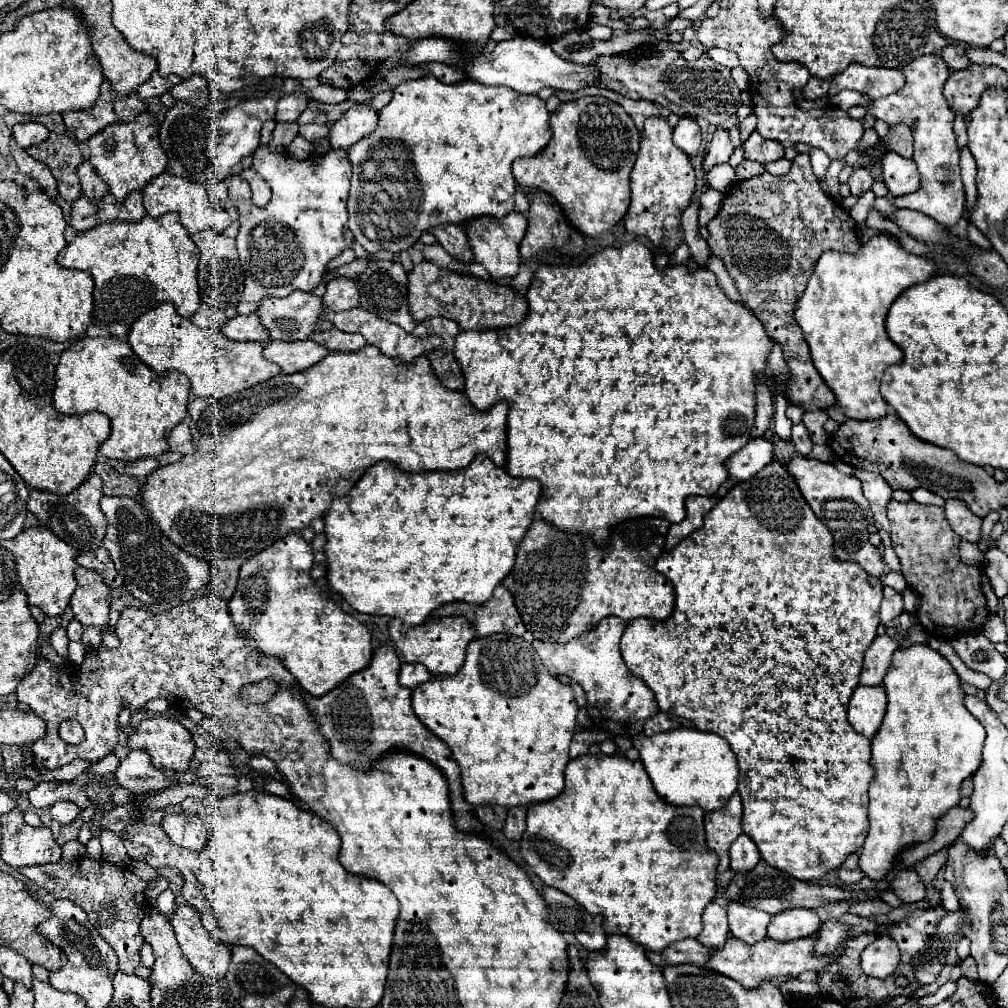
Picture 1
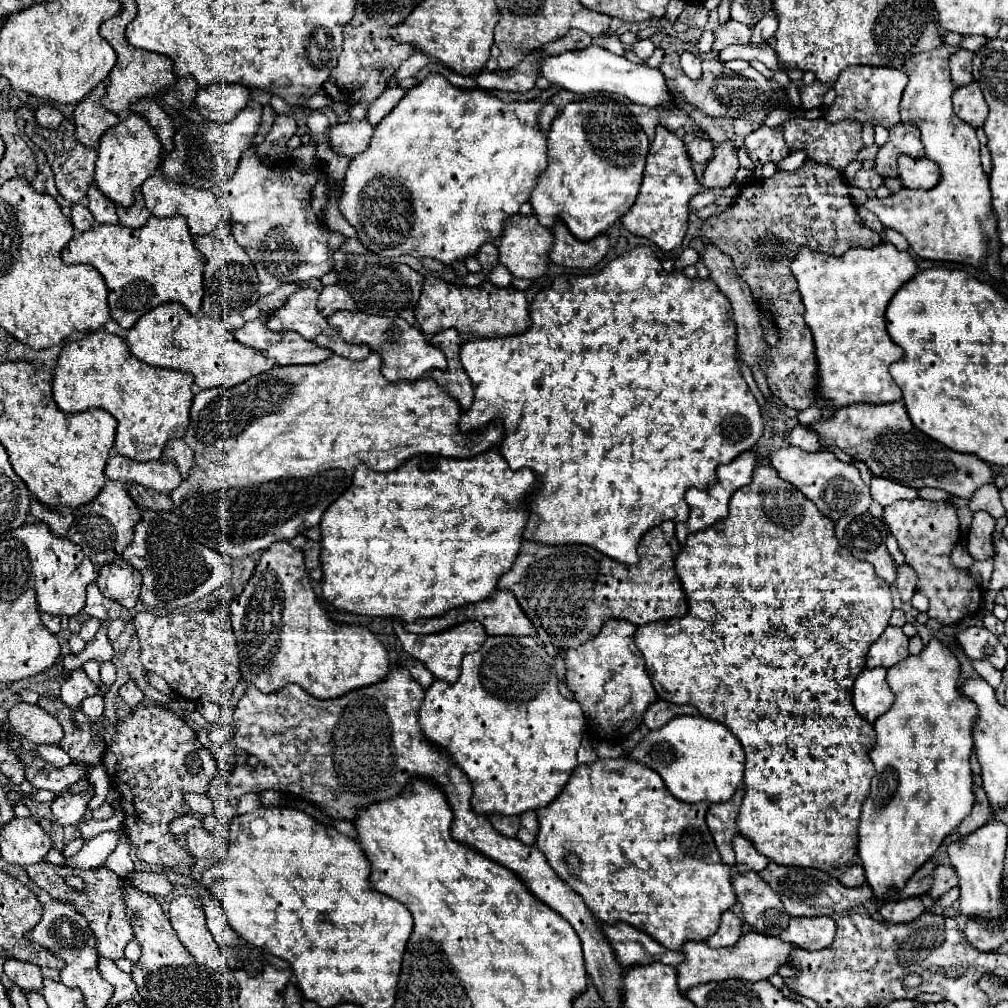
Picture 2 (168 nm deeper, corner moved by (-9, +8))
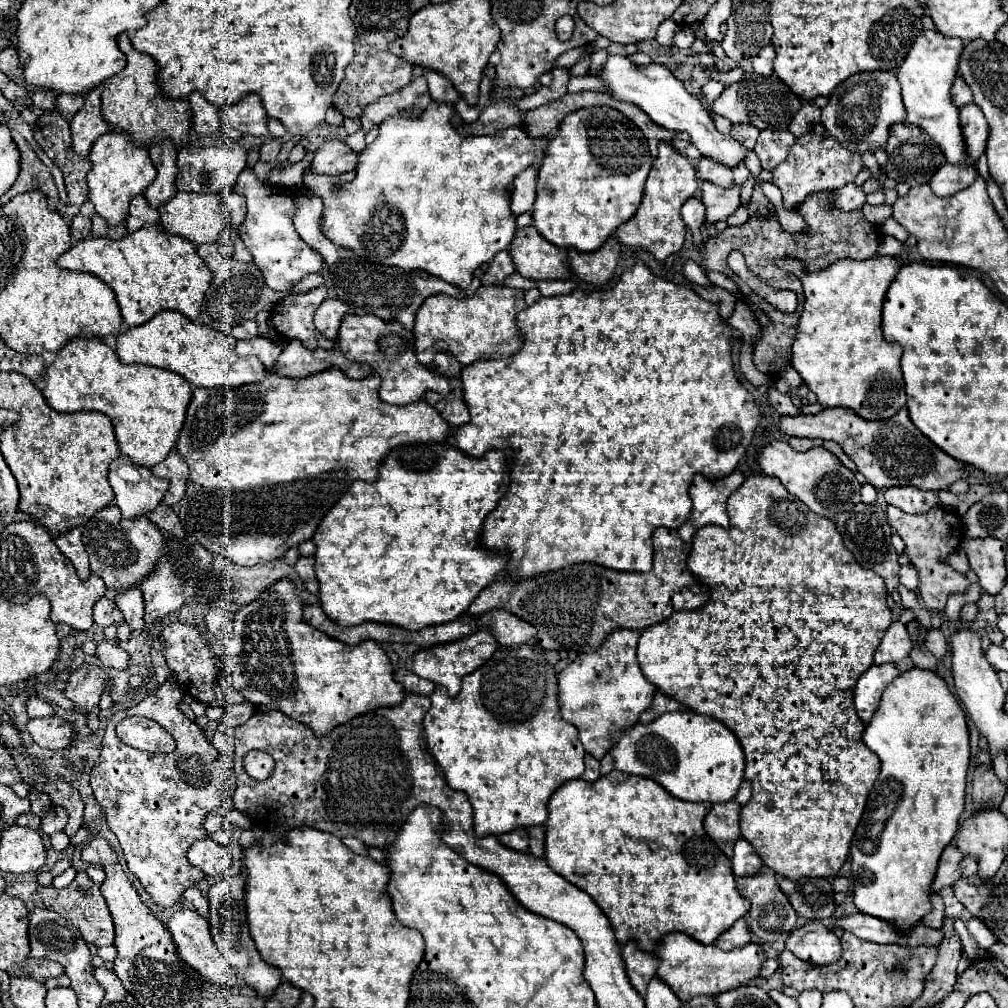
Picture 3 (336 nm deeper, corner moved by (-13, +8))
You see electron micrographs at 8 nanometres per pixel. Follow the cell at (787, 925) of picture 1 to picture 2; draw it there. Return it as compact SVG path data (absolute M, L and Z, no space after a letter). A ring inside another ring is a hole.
M805 916L805 918L791 918L789 926L779 934L781 940L807 948L807 950L821 950L831 946L835 938L835 922L829 916Z

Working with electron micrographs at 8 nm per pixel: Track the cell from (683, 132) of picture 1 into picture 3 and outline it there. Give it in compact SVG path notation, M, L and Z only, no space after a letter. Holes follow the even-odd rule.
M701 158L701 162L699 162L699 178L715 184L719 188L733 188L735 186L733 172L727 166L711 162L707 158Z

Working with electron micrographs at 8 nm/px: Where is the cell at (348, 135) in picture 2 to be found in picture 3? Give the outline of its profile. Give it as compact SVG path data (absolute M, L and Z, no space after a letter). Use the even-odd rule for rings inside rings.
M327 140L317 152L311 164L311 172L325 174L325 176L339 176L357 166L359 156L353 154L345 142L341 140Z

